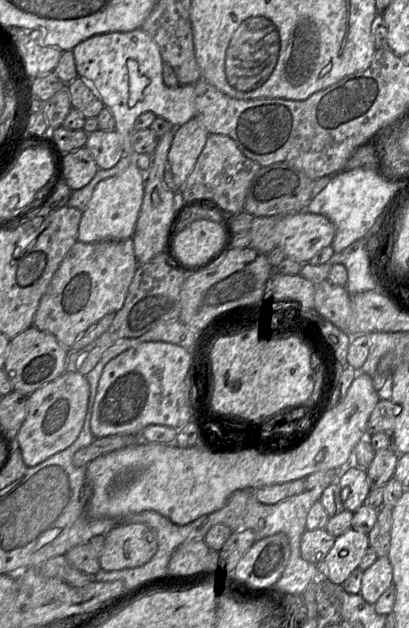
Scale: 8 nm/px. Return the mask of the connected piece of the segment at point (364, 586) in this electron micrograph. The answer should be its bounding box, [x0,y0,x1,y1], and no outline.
[360,556,393,605]

